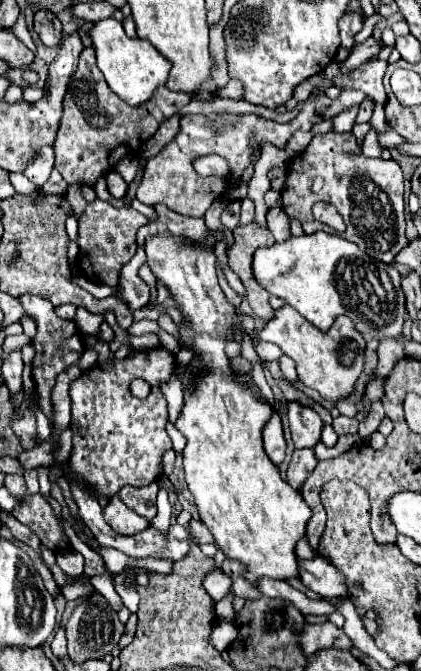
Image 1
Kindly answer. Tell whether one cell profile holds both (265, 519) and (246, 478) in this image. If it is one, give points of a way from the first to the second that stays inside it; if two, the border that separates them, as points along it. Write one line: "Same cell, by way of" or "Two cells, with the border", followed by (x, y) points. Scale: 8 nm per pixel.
Same cell, by way of (271, 516)

